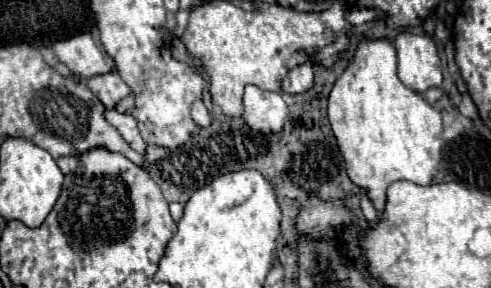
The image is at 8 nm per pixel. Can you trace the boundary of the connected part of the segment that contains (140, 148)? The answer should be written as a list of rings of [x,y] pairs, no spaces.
[[[107,110],[105,118],[107,118],[109,124],[113,124],[121,132],[121,136],[129,142],[129,146],[133,150],[137,150],[139,154],[145,152],[145,142],[143,142],[141,134],[139,134],[137,120],[131,114],[119,114],[117,110]]]

